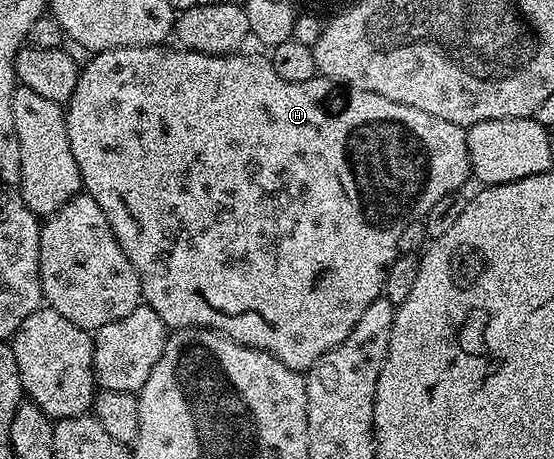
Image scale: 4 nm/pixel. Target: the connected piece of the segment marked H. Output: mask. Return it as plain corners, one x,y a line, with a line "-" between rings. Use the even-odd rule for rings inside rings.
160,44
128,47
127,49
103,49
95,52
91,56
94,58
87,65
83,64
81,66
76,91
72,91
64,112
66,114
66,126
68,127
68,143
72,147
76,167
80,167
82,188
89,193
92,199
96,199
96,203
100,203
100,211
104,211
120,247
128,255
132,267
136,267
138,278
142,284
143,302
150,305
152,311
156,311
156,315
160,315
160,319
166,325
167,330
207,328
207,305
208,308
215,309
216,312
223,313
226,316
226,321
213,322
212,328
216,331
236,339
236,343
247,345
253,349
262,349
264,352
272,354
276,359
280,359
280,363
284,363
284,367
309,371
318,362
320,355
332,351
332,347
336,347
340,343
344,343
344,339
348,339
352,327
356,327
360,314
366,310
368,303
372,303
378,297
383,296
382,288
384,287
386,272
394,258
399,256
398,240
400,239
400,231
404,231
404,227
408,227
413,221
425,219
428,211
432,211
432,203
444,199
444,195
459,192
463,188
461,185
466,180
471,180
468,143
466,142
467,130
456,123
448,123
448,119
436,119
436,115
428,115
428,111
416,111
416,107
408,107
404,103
396,103
392,99
384,99
384,95
372,95
372,91
360,91
351,85
341,85
338,81
333,81
321,75
308,79
308,83
288,83
286,80
280,79
280,75
276,75
276,67
272,67
270,58
266,55
262,55
262,57
238,57
242,55
209,57
203,53
194,53
190,49
181,47
166,48
165,44

